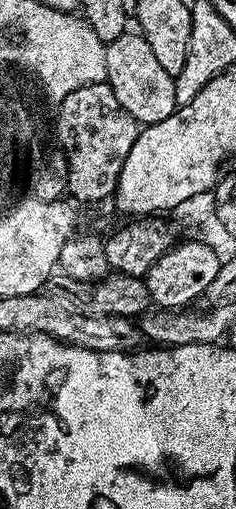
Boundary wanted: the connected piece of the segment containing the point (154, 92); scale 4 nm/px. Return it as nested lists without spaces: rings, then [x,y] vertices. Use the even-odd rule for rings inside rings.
[[[127,32],[106,45],[105,66],[107,83],[112,86],[116,100],[124,110],[132,114],[139,125],[155,124],[173,114],[177,108],[175,98],[175,77],[172,77],[157,61],[152,46],[141,33]]]

